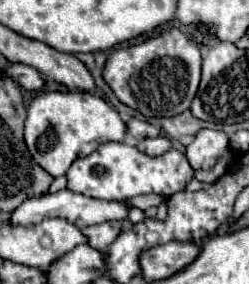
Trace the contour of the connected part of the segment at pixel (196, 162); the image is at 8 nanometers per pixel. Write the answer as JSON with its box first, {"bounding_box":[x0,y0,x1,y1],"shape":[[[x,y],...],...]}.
{"bounding_box":[186,128,228,170],"shape":[[[202,128],[190,146],[186,146],[186,158],[194,170],[208,170],[228,150],[228,136],[222,130]]]}

